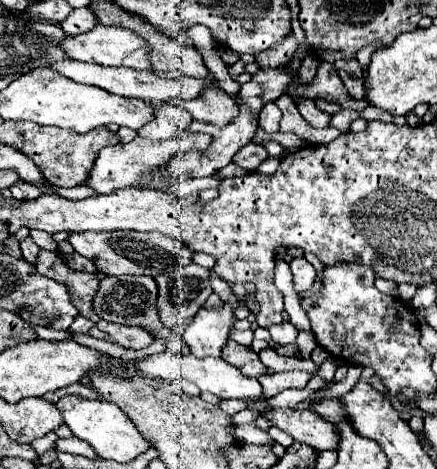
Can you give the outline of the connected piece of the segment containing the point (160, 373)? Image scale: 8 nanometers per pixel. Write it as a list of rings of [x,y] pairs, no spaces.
[[[169,351],[159,353],[159,355],[151,355],[143,361],[135,361],[137,369],[141,375],[145,377],[155,377],[155,379],[165,379],[165,381],[175,381],[175,379],[187,379],[193,381],[201,391],[209,391],[213,395],[217,395],[219,399],[251,399],[251,401],[259,401],[263,395],[263,385],[255,379],[255,377],[245,377],[237,367],[229,365],[223,359],[217,357],[205,357],[205,359],[195,359],[193,355],[173,355]]]

